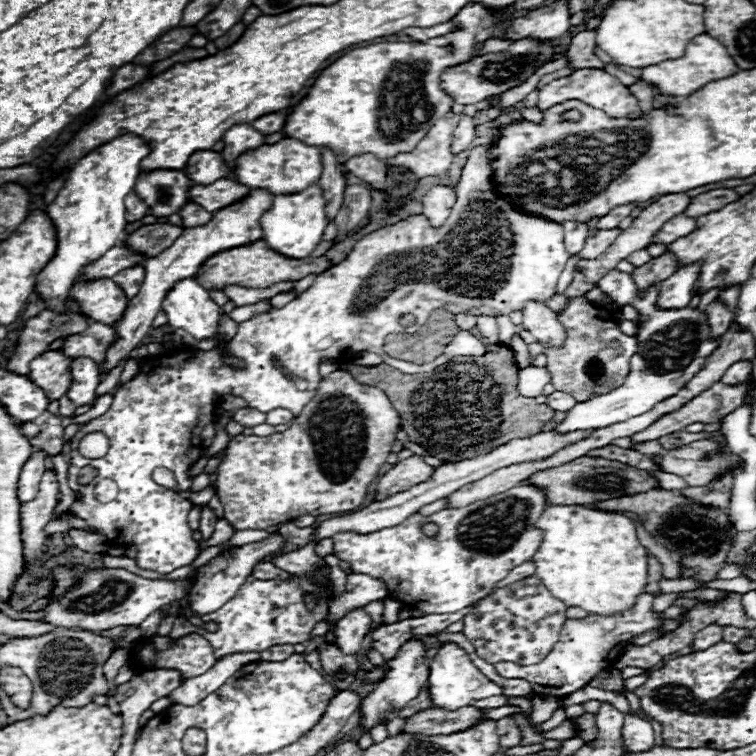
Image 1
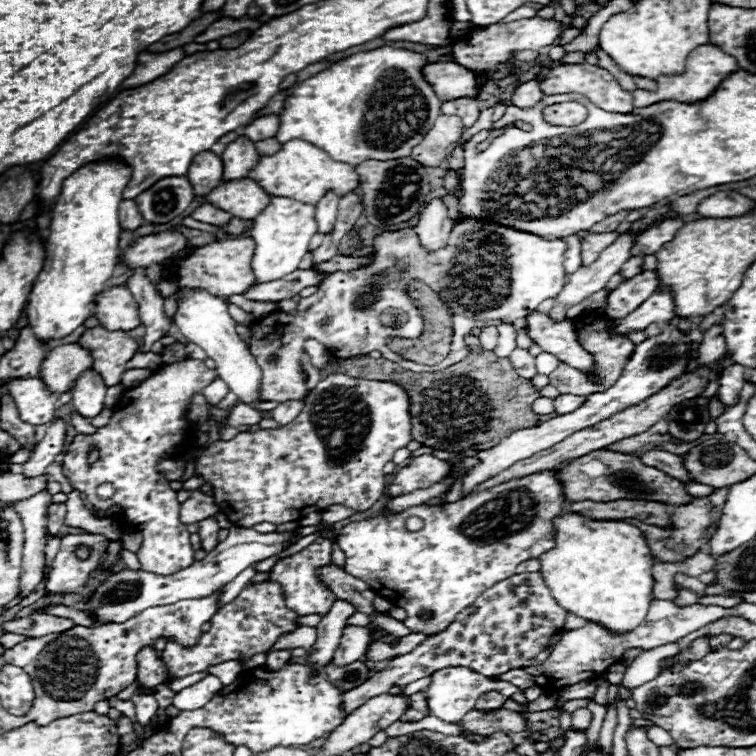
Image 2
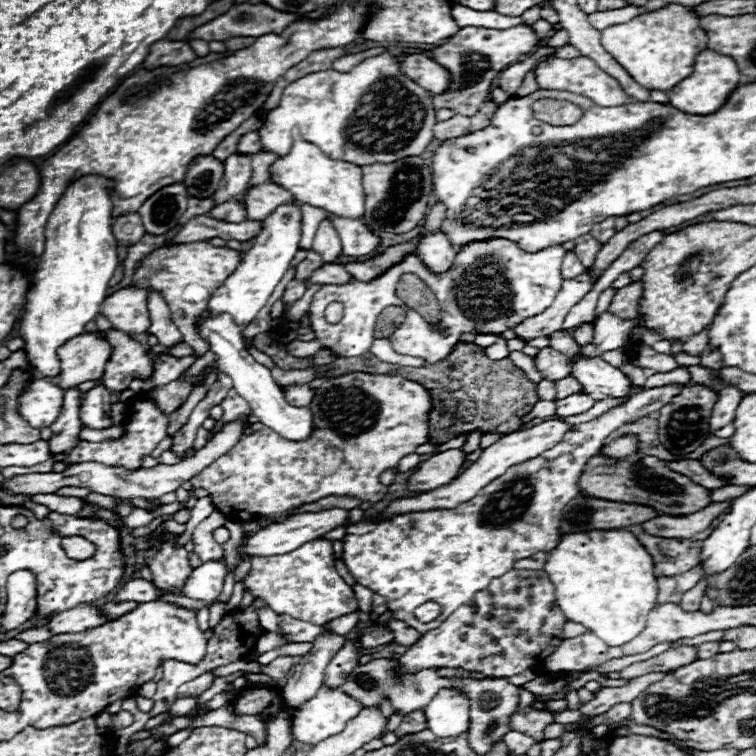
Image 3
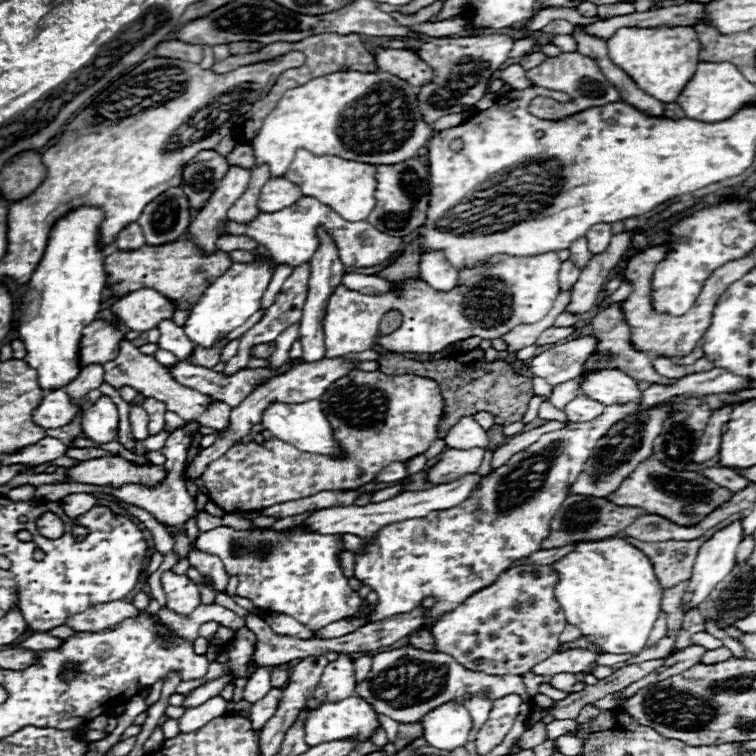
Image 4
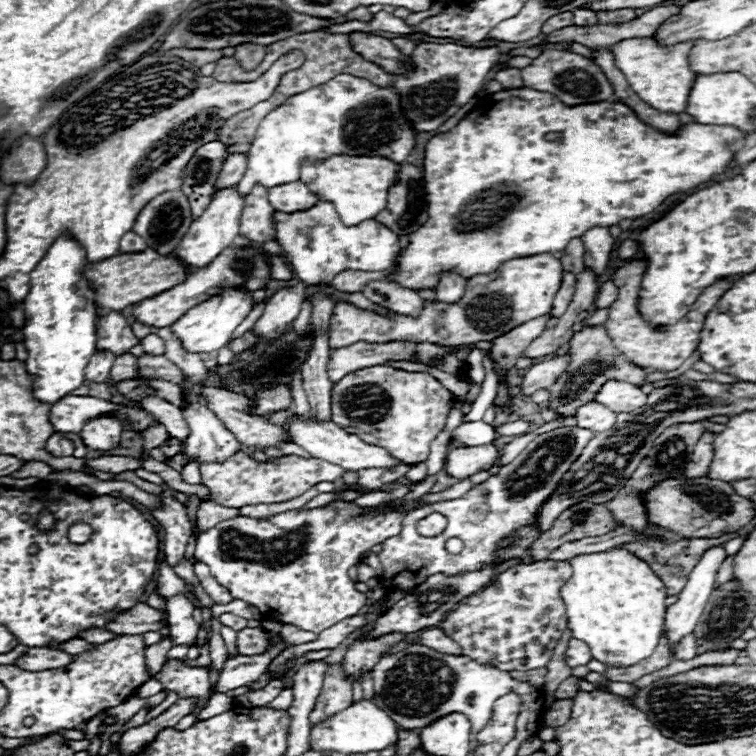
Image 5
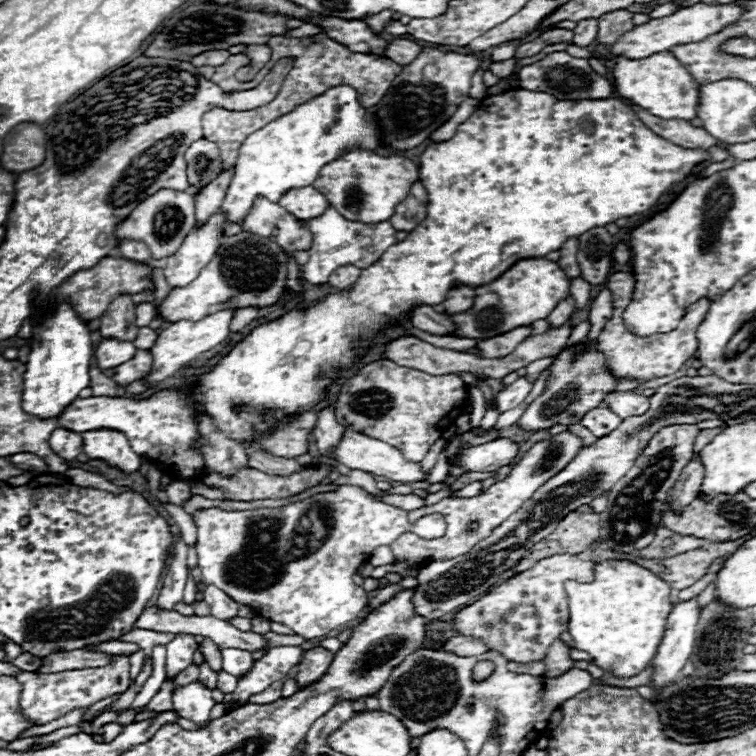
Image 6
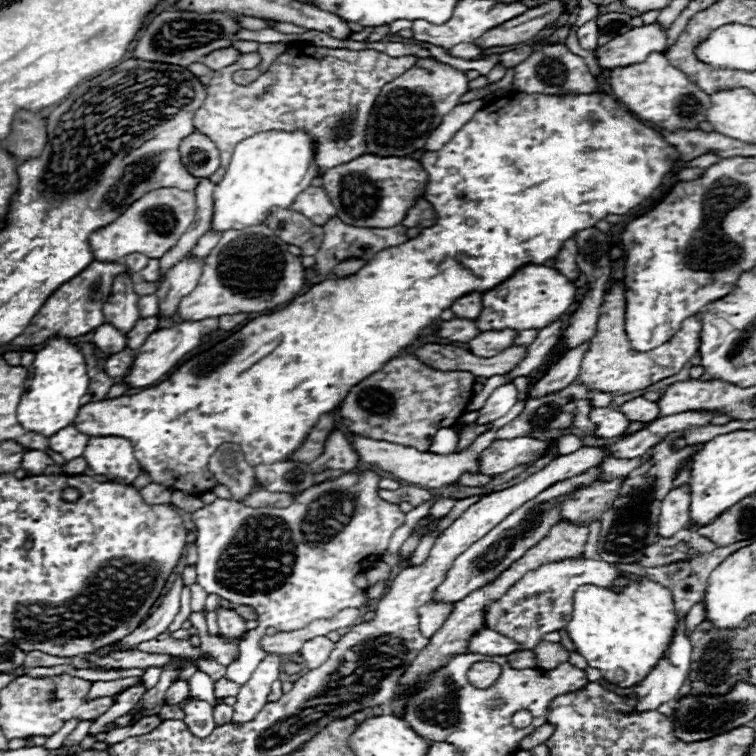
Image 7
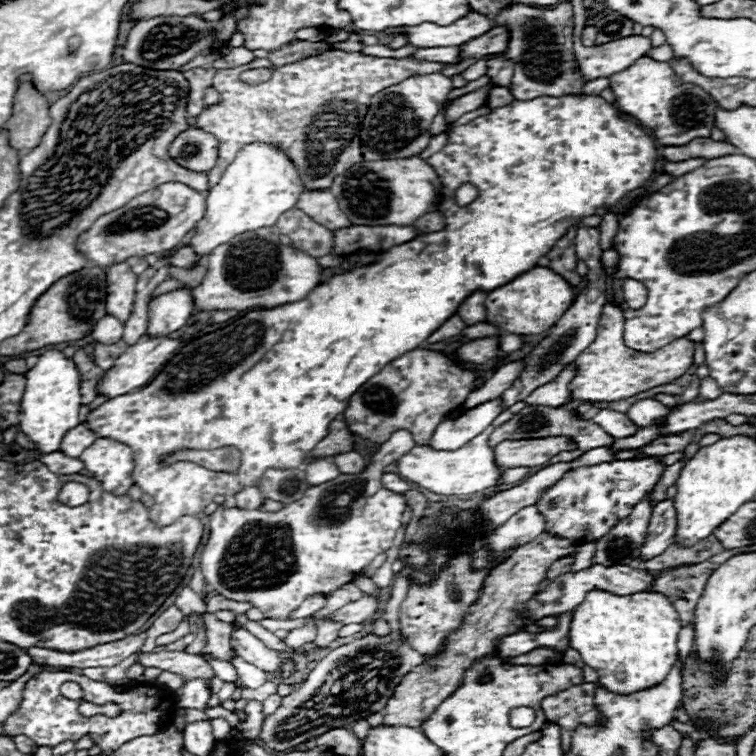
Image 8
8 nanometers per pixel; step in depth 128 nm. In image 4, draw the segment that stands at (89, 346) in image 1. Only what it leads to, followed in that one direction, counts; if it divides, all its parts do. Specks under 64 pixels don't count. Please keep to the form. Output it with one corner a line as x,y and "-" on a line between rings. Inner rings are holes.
122,340
120,354
116,356
116,360
112,360
110,364
104,366
104,382
108,382
116,390
120,390
122,386
132,386
134,390
138,390
144,396
152,396
156,400
162,400
170,412
176,412
184,420
198,420
202,426
208,426
214,430
224,430
228,426
228,418
230,418
230,410
232,410
228,404
222,404
216,400
210,408
206,408
206,404
210,400
206,394
192,390
184,384
178,384
168,374
168,370
156,362
154,356
142,354
136,346
132,346
130,340

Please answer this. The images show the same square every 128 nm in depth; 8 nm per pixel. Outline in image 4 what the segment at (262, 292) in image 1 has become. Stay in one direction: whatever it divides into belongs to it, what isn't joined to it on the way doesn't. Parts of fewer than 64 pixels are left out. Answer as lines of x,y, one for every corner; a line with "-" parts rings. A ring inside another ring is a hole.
346,272
342,276
342,286
362,294
384,294
390,290
390,282
378,276
364,276
358,272

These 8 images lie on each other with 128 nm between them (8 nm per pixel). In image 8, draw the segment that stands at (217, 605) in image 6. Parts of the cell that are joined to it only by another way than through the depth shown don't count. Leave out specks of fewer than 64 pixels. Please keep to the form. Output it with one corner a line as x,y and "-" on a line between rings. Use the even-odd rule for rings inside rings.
236,628
232,632
232,640
230,642
232,642
232,648
246,662
258,666
264,672
274,672
282,664
282,660
278,658
276,650
270,650
270,648
262,646
262,642
256,636
252,636
248,630
244,630
244,628

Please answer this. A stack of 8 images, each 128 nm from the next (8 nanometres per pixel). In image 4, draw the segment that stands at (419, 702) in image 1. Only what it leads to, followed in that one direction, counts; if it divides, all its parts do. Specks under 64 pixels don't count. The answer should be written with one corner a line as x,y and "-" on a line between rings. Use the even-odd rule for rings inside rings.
418,722
418,724
400,724
400,730
398,730
398,738
394,740
394,744
396,744
396,748
400,750
400,748
404,748
408,742
412,742
414,738
420,738
422,736
422,732
424,732
424,728
422,728
422,724

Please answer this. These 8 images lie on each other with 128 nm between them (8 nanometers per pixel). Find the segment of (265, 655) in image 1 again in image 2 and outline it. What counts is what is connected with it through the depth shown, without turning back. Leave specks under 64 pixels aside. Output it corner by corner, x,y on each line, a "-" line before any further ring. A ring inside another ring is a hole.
271,650
266,658
266,666
270,670
278,670
282,668
288,660
292,658
290,650

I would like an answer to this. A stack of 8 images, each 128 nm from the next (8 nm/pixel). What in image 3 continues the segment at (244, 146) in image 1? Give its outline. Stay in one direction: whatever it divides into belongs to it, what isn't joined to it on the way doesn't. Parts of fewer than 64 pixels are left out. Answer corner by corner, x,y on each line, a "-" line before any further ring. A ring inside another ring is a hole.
230,154
224,160
224,176
222,176
222,184
218,186
218,192
214,194
214,204
228,202
230,198
242,194
250,182
250,178
252,178
250,156

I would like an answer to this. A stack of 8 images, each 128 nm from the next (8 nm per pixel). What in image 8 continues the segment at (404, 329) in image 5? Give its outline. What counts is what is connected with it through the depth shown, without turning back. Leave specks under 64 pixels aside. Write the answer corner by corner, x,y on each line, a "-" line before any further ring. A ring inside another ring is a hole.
538,266
486,296
486,322
494,324
506,334
542,334
560,320
574,298
574,288
570,288
562,276
550,272
550,268

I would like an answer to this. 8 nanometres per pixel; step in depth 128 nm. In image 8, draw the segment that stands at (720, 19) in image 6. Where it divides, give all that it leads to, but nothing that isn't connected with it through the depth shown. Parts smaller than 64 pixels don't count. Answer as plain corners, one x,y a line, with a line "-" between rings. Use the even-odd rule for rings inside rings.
578,28
574,34
574,54
578,60
580,72
586,80
594,80
600,76
610,78
612,74
632,66
638,58
646,56
650,48
652,48
650,38
640,34
626,36
626,40
612,40
610,44
602,44
594,48
582,46

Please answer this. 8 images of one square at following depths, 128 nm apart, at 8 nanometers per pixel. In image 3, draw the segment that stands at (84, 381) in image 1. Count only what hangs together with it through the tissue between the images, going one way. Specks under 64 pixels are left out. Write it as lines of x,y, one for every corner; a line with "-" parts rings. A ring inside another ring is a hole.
104,384
94,386
82,396
80,420
88,428
108,428
110,426
110,390

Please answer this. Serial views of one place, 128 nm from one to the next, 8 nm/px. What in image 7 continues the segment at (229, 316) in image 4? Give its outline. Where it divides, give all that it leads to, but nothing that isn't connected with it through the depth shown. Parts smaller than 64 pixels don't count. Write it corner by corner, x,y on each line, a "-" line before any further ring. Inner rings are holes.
206,318
200,322
182,322
170,328
162,328
152,332
144,346
138,348
138,356
134,360
134,366
130,370
130,374
124,378
132,388
144,388
144,386
152,386
156,382
162,380
162,376
174,372
174,368
192,352
200,346
202,338
208,336
210,332
214,332
218,328
218,318

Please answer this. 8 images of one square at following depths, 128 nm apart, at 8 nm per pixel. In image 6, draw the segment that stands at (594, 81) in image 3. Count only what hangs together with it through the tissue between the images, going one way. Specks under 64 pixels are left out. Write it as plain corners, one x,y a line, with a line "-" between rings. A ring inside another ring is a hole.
550,52
542,60
522,66
518,70
520,78
520,88
532,90
532,92
548,92
556,96
558,100
600,100
600,98
610,98
614,94
614,86
600,74
596,74
588,60
584,58
574,58
566,52

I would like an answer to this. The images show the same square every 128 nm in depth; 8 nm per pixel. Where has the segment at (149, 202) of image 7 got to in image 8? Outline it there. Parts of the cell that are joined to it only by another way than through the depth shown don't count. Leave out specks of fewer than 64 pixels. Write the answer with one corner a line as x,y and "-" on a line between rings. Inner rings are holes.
168,182
130,200
130,204
126,204
124,208
100,216
90,226
90,232
84,232
78,238
78,250
86,254
92,266
100,266
100,268
124,262
130,256
162,254
182,242
186,232
194,228
196,222
202,220
204,210
206,210
204,194
180,182

